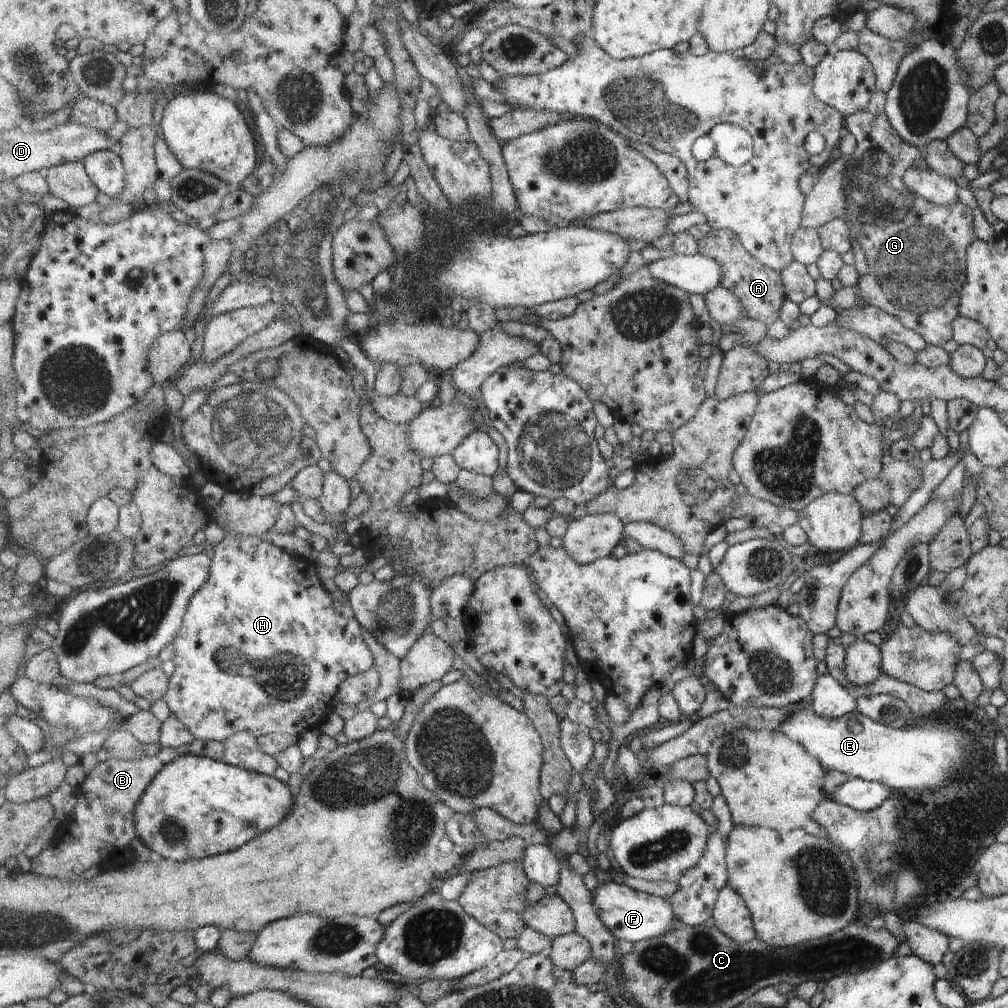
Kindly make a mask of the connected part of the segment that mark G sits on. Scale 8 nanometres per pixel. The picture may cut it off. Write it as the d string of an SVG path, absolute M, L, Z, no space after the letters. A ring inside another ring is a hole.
M913 195L912 205L899 220L883 218L879 224L861 222L856 242L866 258L866 272L857 279L853 290L864 303L894 316L905 328L921 336L927 345L942 347L952 338L951 323L955 316L959 291L965 280L966 248L976 239L971 209L959 201L936 205Z

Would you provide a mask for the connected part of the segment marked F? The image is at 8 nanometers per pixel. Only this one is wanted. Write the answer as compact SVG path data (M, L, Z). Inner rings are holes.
M605 879L603 883L591 892L594 898L594 907L600 919L617 940L627 940L634 944L664 935L679 921L669 899L635 890L623 883L617 884L610 879Z

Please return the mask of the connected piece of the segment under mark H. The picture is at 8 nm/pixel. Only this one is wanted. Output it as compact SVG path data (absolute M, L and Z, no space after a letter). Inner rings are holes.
M227 531L224 539L213 546L213 552L210 554L212 563L209 578L193 595L184 618L184 626L174 640L175 654L172 661L175 670L170 678L170 689L163 698L171 714L175 715L196 739L208 743L223 743L224 740L231 739L235 733L243 731L250 731L257 738L271 733L287 733L299 738L305 731L320 729L335 710L334 700L340 684L349 677L367 672L374 667L374 654L364 638L365 627L353 615L345 616L340 610L333 612L335 600L319 580L319 565L311 559L291 556L279 546L267 543L260 537L238 535L235 531Z

